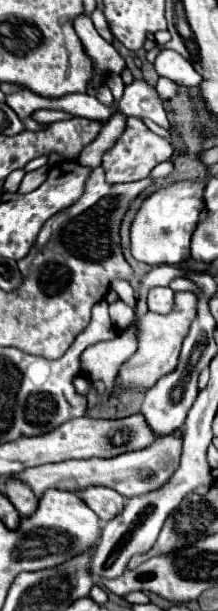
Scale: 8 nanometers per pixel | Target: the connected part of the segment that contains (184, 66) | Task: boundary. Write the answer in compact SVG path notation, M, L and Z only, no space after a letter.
M162 49L154 59L154 71L158 77L166 77L182 87L196 87L202 77L194 71L194 67L176 51Z

